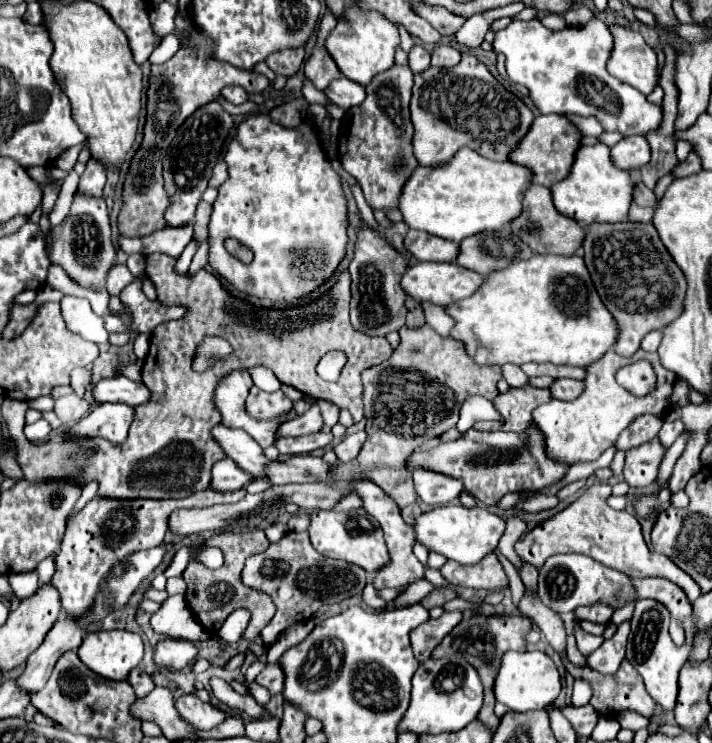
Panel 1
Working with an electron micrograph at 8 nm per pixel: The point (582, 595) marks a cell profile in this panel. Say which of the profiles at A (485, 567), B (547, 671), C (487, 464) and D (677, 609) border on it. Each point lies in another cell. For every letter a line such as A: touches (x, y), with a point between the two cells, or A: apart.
A: apart
B: apart
C: apart
D: touches (636, 589)

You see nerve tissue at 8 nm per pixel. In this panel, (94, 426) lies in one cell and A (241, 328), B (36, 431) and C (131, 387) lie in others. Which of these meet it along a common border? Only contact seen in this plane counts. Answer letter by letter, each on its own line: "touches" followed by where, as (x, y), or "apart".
A: touches (100, 436)
B: apart
C: touches (116, 402)

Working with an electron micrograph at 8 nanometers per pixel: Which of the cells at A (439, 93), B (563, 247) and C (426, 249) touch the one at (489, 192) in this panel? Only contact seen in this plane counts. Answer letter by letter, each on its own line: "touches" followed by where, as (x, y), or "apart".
A: touches (457, 150)
B: touches (521, 206)
C: touches (434, 235)

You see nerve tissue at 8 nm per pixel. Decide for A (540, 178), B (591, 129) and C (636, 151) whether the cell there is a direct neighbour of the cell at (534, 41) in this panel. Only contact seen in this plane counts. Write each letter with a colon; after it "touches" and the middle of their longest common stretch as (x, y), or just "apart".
A: touches (553, 113)
B: touches (587, 116)
C: touches (635, 135)

